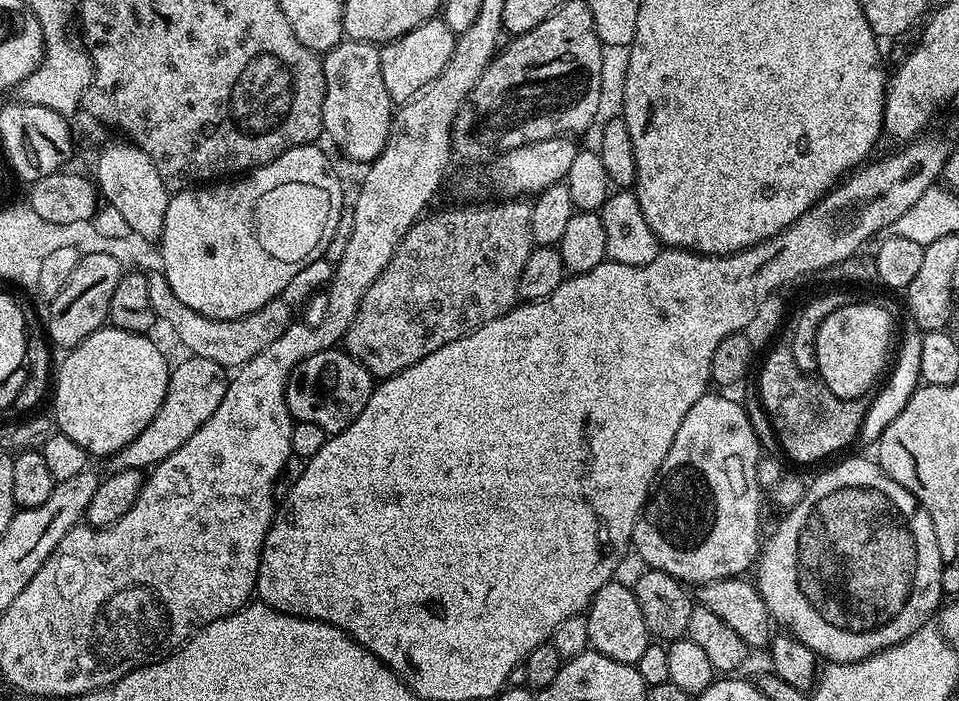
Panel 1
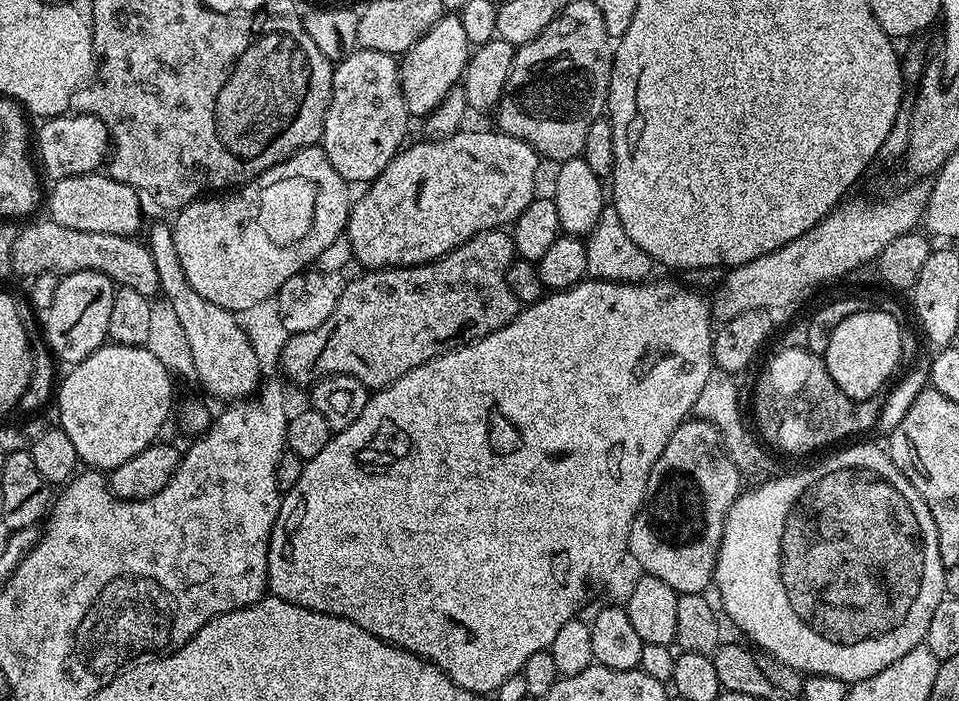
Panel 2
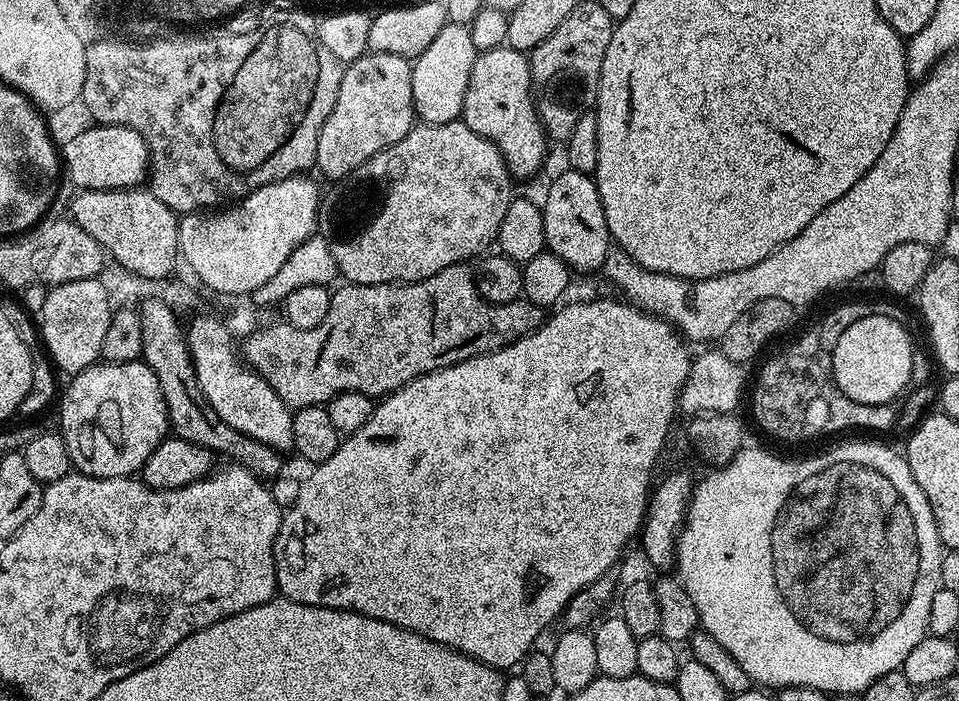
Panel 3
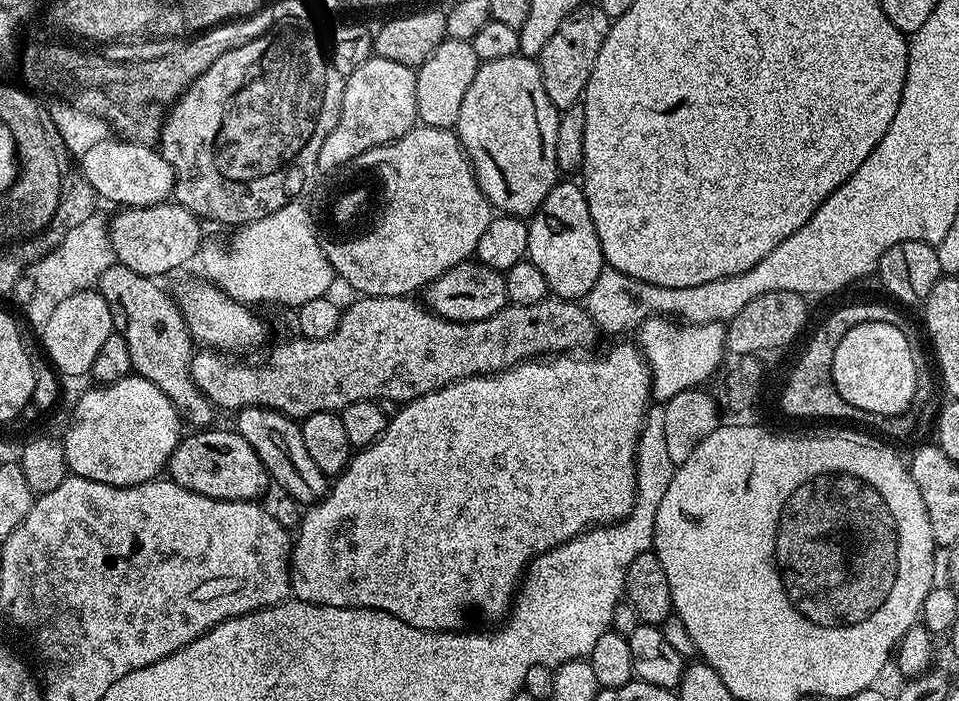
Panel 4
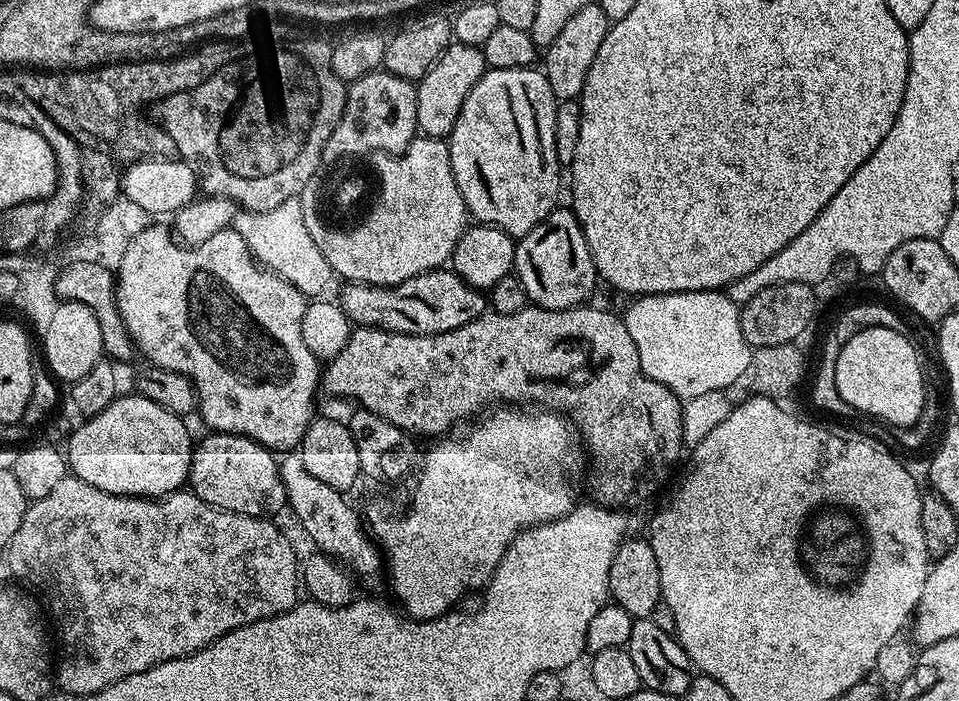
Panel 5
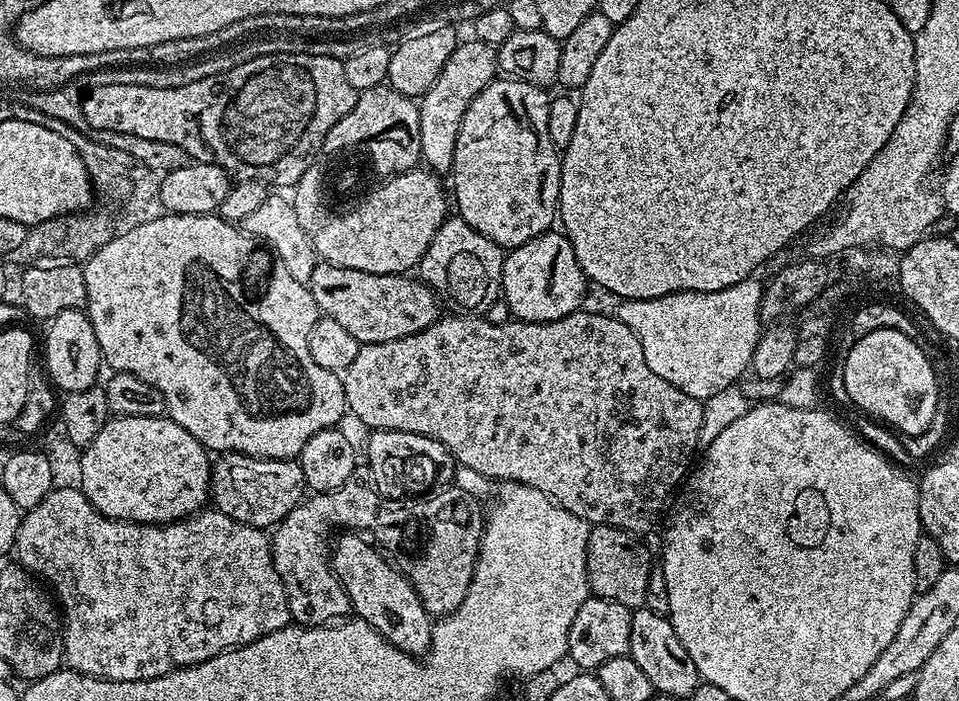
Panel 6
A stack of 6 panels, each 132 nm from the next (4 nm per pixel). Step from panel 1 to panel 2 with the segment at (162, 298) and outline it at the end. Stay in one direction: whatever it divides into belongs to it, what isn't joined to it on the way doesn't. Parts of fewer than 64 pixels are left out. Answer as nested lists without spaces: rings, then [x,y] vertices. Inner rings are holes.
[[[43,218],[37,224],[28,224],[16,233],[16,241],[12,247],[10,265],[20,276],[31,278],[43,272],[54,272],[63,278],[71,272],[94,270],[98,274],[106,274],[112,283],[130,290],[138,290],[138,294],[149,298],[160,292],[158,270],[154,270],[154,258],[150,254],[147,243],[138,242],[133,236],[119,236],[110,233],[90,233],[88,230],[74,230],[60,226],[58,222]]]

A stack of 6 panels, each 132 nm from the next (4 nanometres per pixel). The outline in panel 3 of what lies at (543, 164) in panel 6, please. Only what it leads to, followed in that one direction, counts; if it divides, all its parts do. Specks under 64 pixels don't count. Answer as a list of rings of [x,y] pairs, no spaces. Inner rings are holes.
[[[505,46],[477,55],[474,70],[470,70],[470,86],[466,86],[462,119],[466,126],[470,126],[470,130],[498,146],[509,172],[517,181],[534,175],[543,166],[549,141],[538,123],[536,109],[532,103],[532,66],[525,53]]]

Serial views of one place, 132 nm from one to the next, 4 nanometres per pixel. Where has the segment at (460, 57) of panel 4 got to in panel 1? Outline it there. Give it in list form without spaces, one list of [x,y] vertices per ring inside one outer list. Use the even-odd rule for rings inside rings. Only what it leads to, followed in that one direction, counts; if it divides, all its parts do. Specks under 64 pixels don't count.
[[[433,18],[380,48],[382,82],[393,105],[399,106],[413,100],[426,85],[438,78],[438,74],[442,74],[442,70],[446,70],[446,62],[450,62],[450,54],[454,54],[456,37],[457,33],[446,26],[443,18]]]

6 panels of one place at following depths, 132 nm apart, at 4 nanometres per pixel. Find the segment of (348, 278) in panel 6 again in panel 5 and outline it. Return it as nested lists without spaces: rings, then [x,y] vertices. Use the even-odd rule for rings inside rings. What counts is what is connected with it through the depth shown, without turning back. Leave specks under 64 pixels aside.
[[[447,267],[435,268],[433,272],[410,278],[406,282],[394,285],[393,288],[354,283],[349,283],[345,288],[348,289],[338,296],[338,303],[353,325],[365,328],[385,328],[388,332],[397,332],[398,334],[437,336],[443,332],[454,330],[458,326],[466,326],[466,322],[477,320],[486,311],[485,293],[471,288],[457,272],[451,271]]]

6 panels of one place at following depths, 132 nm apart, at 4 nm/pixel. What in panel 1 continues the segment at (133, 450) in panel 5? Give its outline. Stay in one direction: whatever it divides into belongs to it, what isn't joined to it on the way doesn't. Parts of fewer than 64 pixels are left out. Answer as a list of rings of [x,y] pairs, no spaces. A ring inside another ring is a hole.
[[[105,326],[87,336],[77,348],[71,349],[61,364],[59,361],[54,376],[55,427],[64,432],[66,438],[74,438],[74,442],[78,442],[78,446],[85,448],[93,457],[115,457],[127,444],[134,442],[134,438],[138,438],[138,434],[152,424],[166,398],[170,364],[164,361],[159,346],[152,338],[148,334]]]

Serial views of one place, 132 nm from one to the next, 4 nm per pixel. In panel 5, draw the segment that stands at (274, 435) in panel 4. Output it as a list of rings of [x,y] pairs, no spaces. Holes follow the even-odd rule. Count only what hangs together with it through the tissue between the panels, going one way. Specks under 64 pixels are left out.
[[[292,450],[279,457],[282,482],[288,495],[287,507],[300,519],[304,532],[317,544],[323,555],[335,558],[353,577],[372,580],[382,572],[382,549],[370,535],[365,521],[348,505],[348,496],[326,486],[319,478],[314,478],[306,466],[302,466],[299,451]]]

